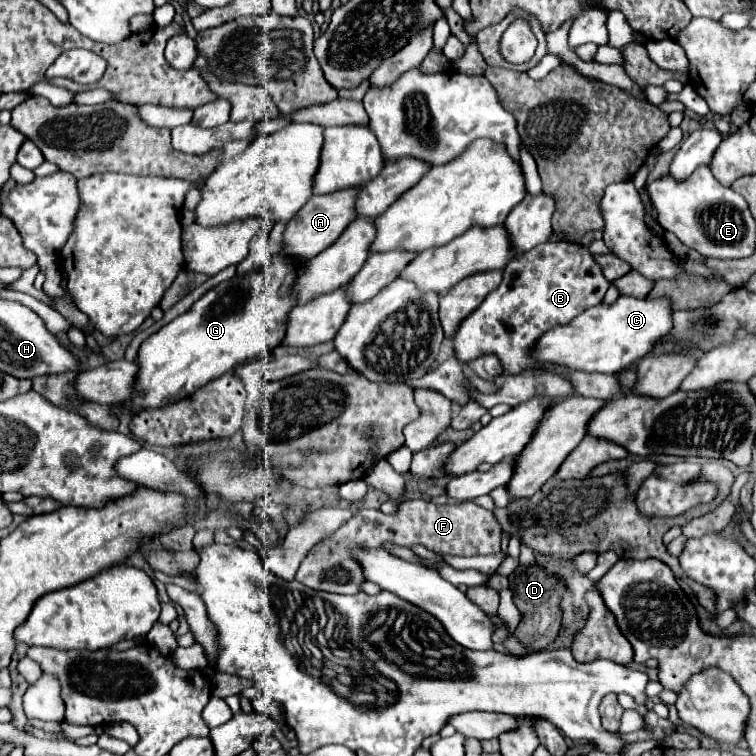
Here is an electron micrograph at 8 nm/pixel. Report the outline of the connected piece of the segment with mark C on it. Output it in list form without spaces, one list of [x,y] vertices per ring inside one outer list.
[[[618,296],[614,304],[588,308],[584,314],[574,318],[572,324],[558,326],[556,330],[544,334],[544,338],[540,338],[540,342],[534,346],[534,356],[576,370],[618,374],[650,354],[656,342],[660,342],[672,330],[672,312],[672,300],[664,296],[652,300]]]

